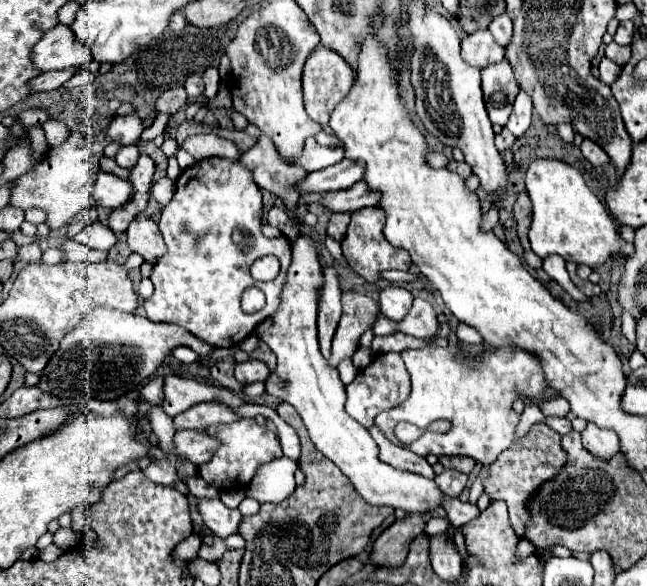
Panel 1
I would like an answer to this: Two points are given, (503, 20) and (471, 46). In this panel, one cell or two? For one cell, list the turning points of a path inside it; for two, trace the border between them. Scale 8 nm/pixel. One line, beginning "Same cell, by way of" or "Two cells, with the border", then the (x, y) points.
Two cells, with the border (488, 29), (490, 30), (491, 36), (494, 36), (496, 43), (498, 43), (498, 45), (500, 45), (500, 47), (503, 47), (505, 50)

